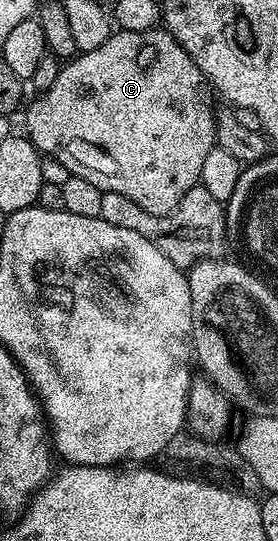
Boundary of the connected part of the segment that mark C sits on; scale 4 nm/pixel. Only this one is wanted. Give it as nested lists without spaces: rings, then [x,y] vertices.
[[[164,28],[148,30],[147,32],[127,32],[117,30],[110,34],[109,39],[99,48],[78,53],[77,57],[66,61],[58,69],[55,76],[55,84],[51,84],[46,90],[40,91],[37,99],[26,105],[25,110],[25,130],[24,137],[36,150],[41,151],[42,155],[63,164],[71,173],[72,177],[88,180],[95,184],[103,192],[119,192],[119,196],[127,196],[127,200],[135,200],[139,208],[143,208],[152,214],[166,214],[171,212],[183,200],[183,196],[192,186],[198,185],[201,181],[203,164],[207,160],[207,152],[211,152],[217,145],[217,123],[218,115],[213,115],[213,102],[209,99],[209,94],[205,91],[207,79],[198,68],[195,60],[183,47],[177,43],[175,36]]]

